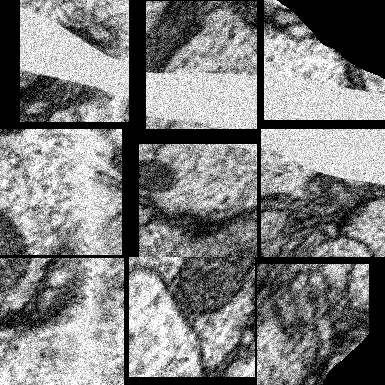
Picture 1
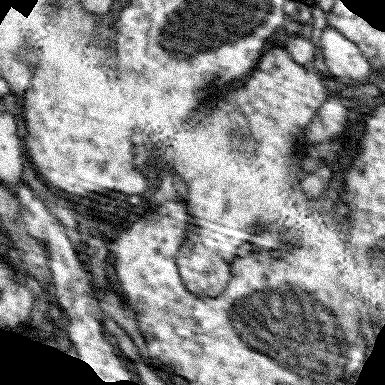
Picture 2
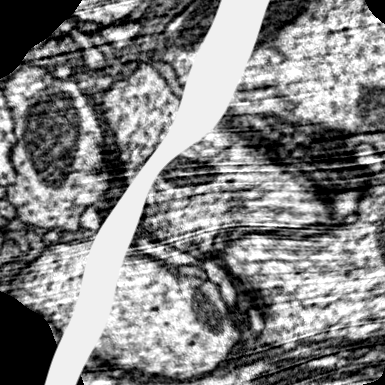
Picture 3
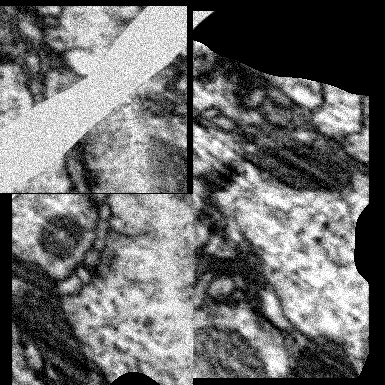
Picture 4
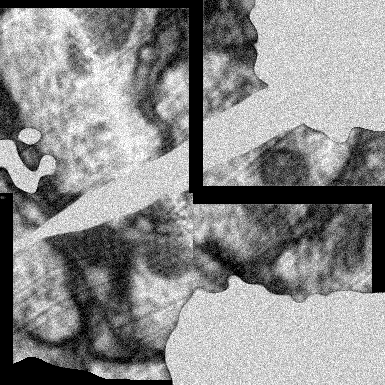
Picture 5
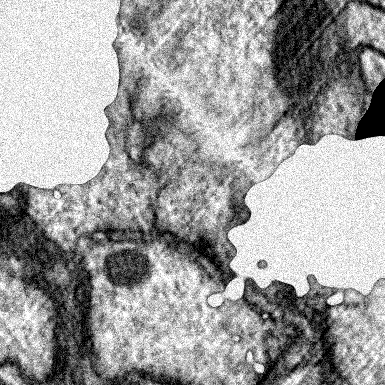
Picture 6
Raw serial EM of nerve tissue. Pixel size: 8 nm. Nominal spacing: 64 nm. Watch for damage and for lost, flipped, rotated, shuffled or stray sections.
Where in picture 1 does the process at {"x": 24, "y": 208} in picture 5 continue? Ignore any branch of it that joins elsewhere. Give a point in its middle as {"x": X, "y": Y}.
{"x": 100, "y": 34}

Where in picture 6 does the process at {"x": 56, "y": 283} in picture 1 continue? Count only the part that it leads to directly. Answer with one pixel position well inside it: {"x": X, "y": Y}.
{"x": 149, "y": 105}

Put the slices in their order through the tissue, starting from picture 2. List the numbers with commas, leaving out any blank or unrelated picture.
2, 3, 5, 4, 6, 1

